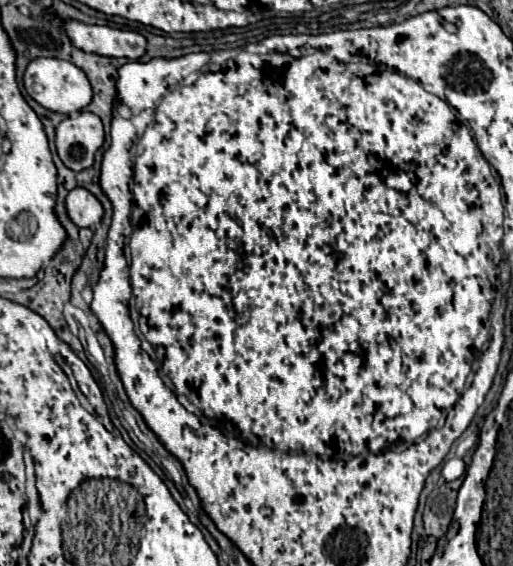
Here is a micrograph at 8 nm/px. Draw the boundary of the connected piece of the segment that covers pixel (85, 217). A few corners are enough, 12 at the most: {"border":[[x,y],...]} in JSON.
{"border":[[90,191],[68,193],[66,211],[78,227],[92,227],[104,215]]}

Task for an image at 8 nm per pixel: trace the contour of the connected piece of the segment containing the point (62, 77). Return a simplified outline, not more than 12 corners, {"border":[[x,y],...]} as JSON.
{"border":[[38,57],[24,89],[42,107],[82,111],[92,99],[84,71]]}

